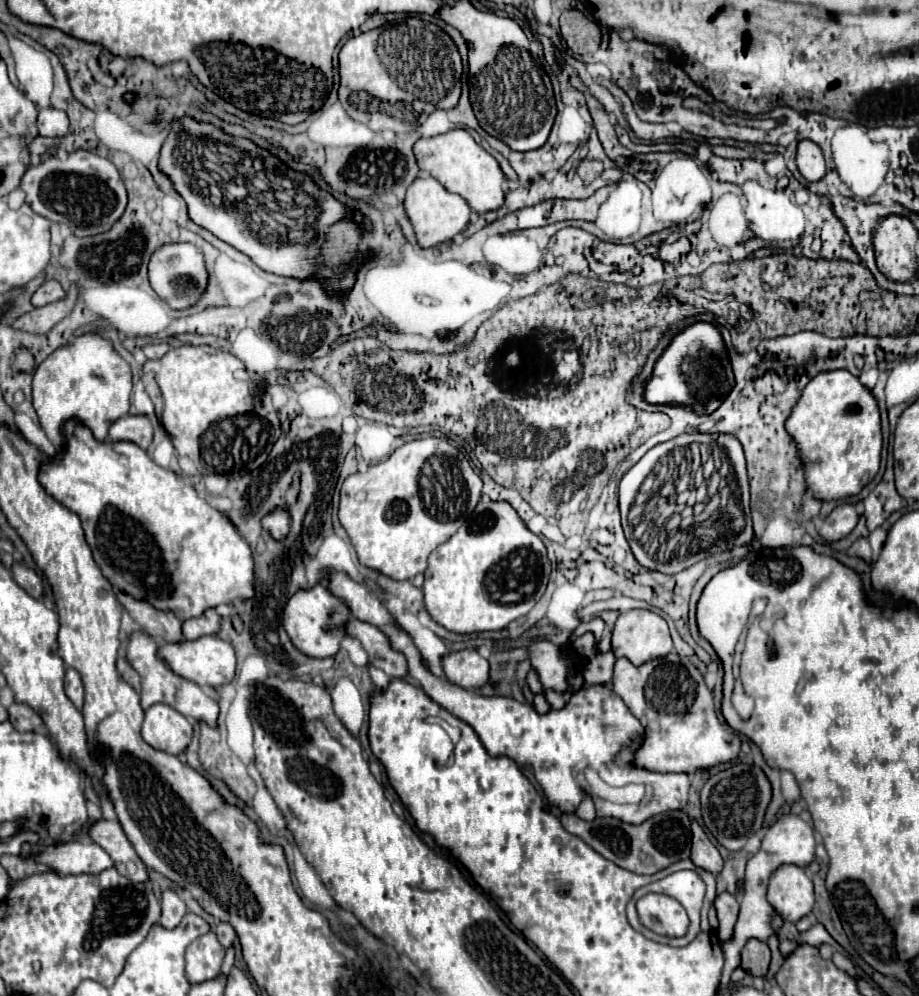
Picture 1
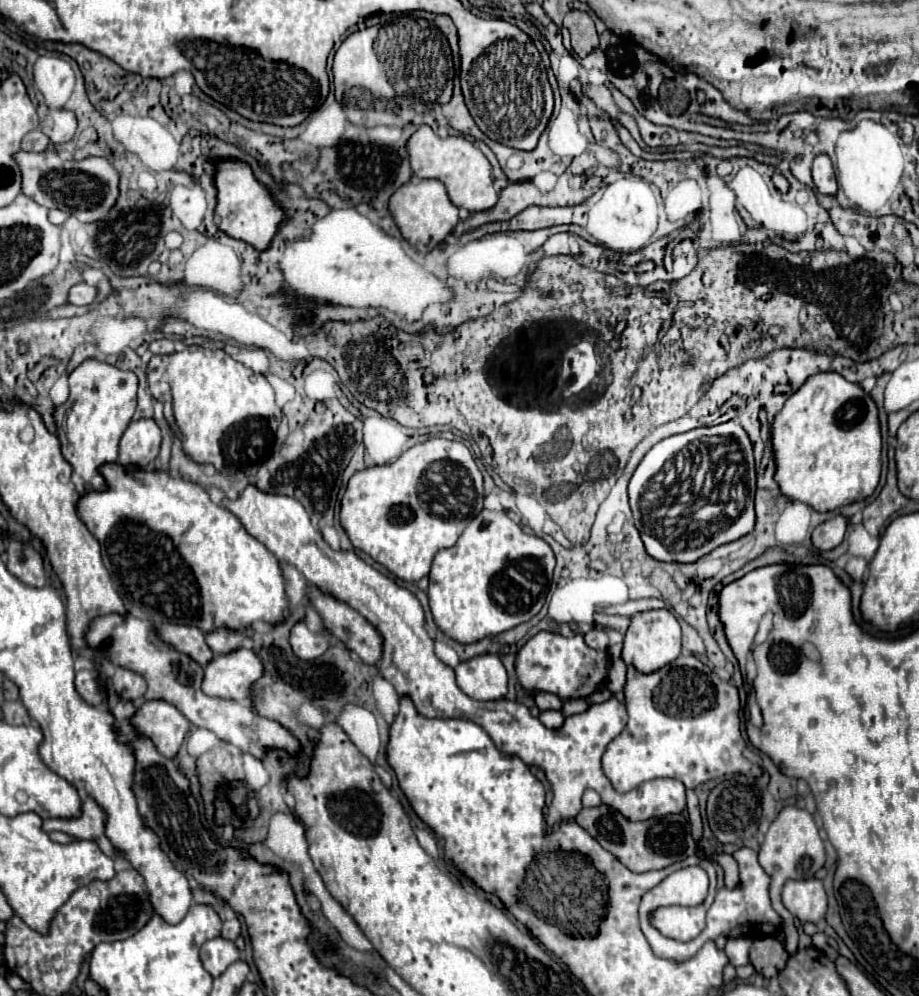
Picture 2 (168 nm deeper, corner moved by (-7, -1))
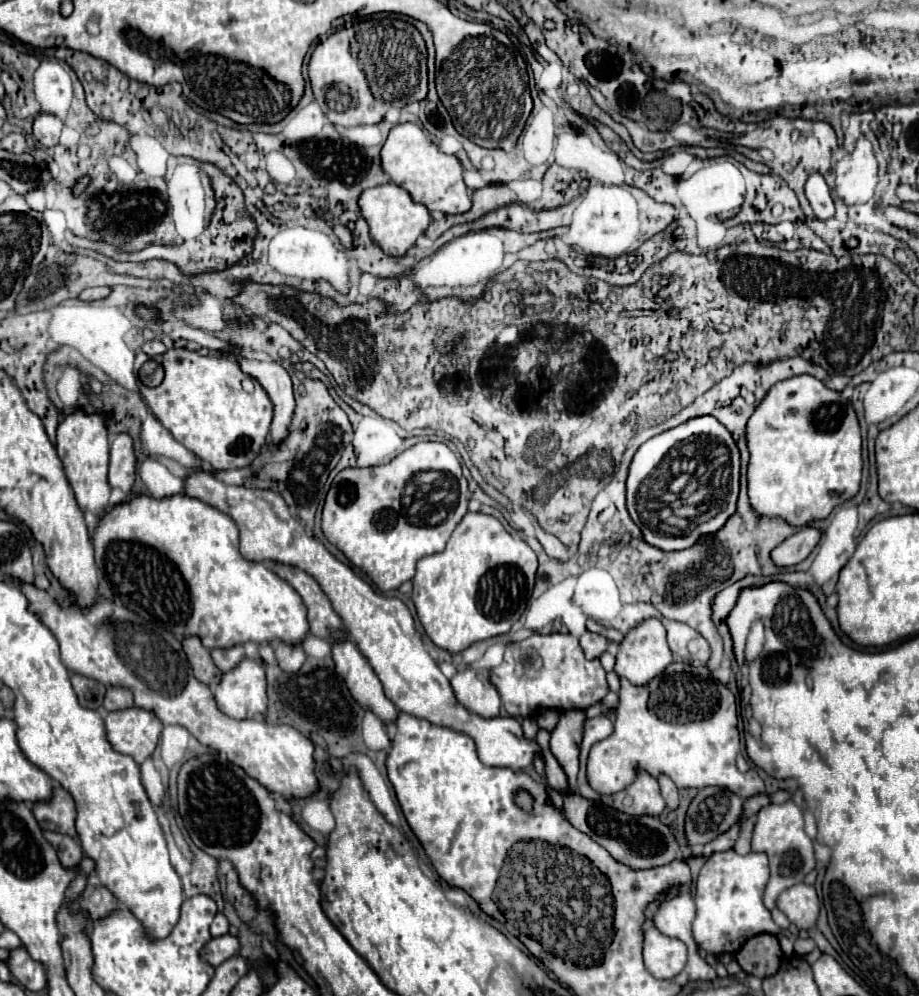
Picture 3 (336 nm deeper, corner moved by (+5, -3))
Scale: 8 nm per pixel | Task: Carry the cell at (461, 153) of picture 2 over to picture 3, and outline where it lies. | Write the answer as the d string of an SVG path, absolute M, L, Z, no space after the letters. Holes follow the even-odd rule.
M413 122L397 124L389 130L389 136L381 148L381 168L391 176L393 184L409 192L413 202L427 206L431 212L439 210L443 214L463 214L471 208L471 196L461 178L461 162L455 156L437 152L435 144Z

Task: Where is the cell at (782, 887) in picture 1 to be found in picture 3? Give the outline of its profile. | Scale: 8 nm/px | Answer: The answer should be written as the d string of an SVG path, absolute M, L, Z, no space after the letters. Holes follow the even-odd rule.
M795 884L787 888L787 892L779 894L777 908L797 926L797 928L813 928L819 916L819 898L813 886Z

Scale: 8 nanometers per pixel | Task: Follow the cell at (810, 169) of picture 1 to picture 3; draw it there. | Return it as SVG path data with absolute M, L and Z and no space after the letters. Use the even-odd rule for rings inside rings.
M815 172L809 176L809 180L805 184L805 192L807 192L807 200L819 220L829 220L835 216L831 188L827 186L827 182L821 174Z

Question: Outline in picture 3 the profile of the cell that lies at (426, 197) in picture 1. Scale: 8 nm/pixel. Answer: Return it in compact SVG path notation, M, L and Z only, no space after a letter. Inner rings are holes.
M391 182L363 190L357 204L359 204L361 216L369 224L369 234L371 234L373 242L385 254L395 256L395 258L405 256L405 252L415 244L415 240L425 232L425 228L431 222L429 210L423 204L415 204L411 200L411 196L407 196L407 192L403 192L403 188L399 188L397 184L391 184Z

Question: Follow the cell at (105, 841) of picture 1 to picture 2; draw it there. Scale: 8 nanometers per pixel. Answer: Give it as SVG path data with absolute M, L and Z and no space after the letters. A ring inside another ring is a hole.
M87 798L83 802L79 818L71 818L71 820L51 818L51 820L43 820L43 830L45 832L59 830L59 832L65 832L65 834L69 834L69 836L73 836L77 840L79 838L81 840L93 840L109 858L117 860L117 858L121 858L121 852L105 836L105 822L107 822L105 810L93 798Z

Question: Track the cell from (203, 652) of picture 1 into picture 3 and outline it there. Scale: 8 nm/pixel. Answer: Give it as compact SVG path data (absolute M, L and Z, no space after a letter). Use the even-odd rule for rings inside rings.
M245 658L239 668L221 674L221 682L211 688L219 708L237 720L263 716L267 710L267 678L265 668Z

